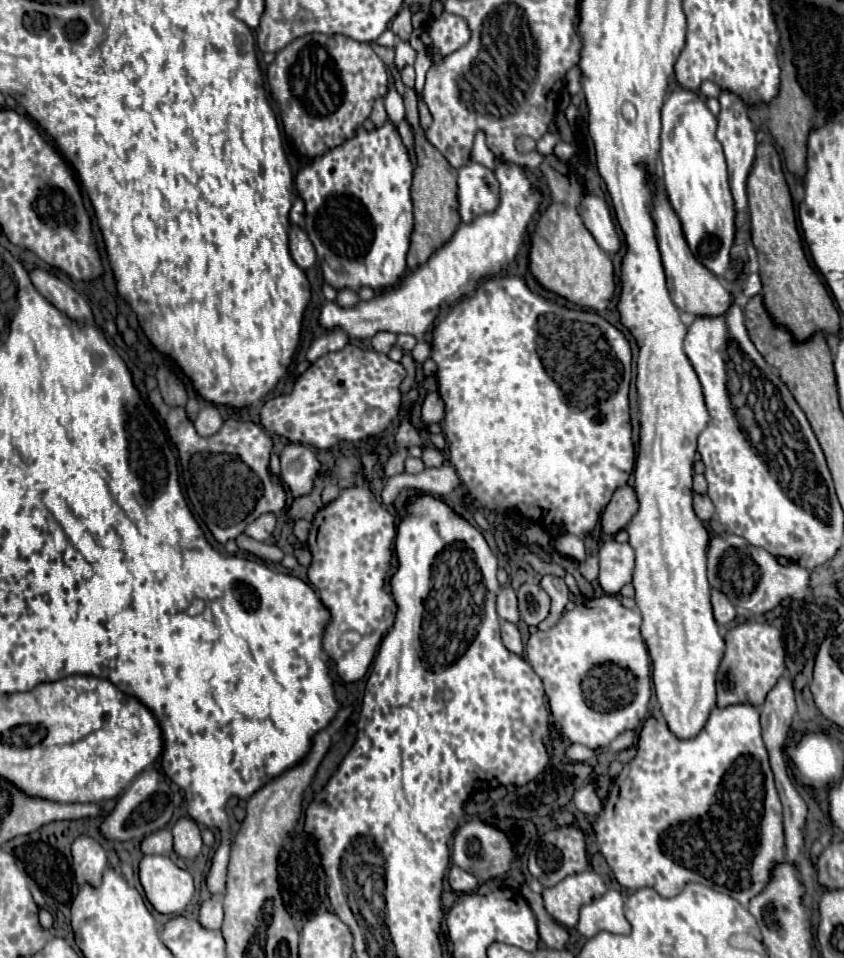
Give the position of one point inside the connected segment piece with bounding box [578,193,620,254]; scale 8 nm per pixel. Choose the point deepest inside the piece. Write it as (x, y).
(595, 213)

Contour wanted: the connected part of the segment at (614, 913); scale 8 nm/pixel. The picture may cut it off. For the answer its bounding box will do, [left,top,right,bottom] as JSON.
[576,890,630,938]

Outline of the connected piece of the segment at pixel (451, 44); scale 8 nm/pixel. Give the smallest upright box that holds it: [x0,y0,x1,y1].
[426,14,470,56]

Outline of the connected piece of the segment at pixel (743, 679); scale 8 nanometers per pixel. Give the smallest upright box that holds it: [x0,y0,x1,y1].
[716,622,784,708]

